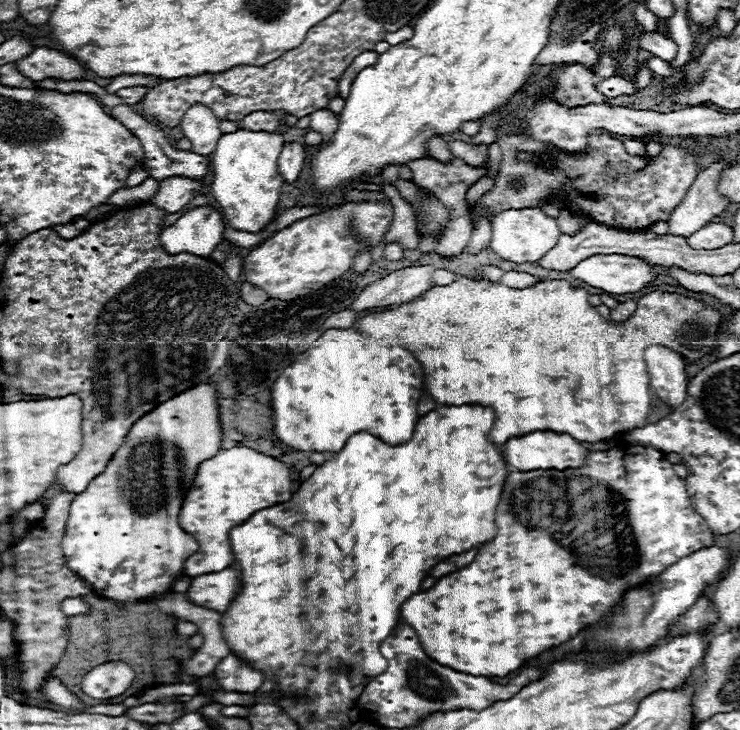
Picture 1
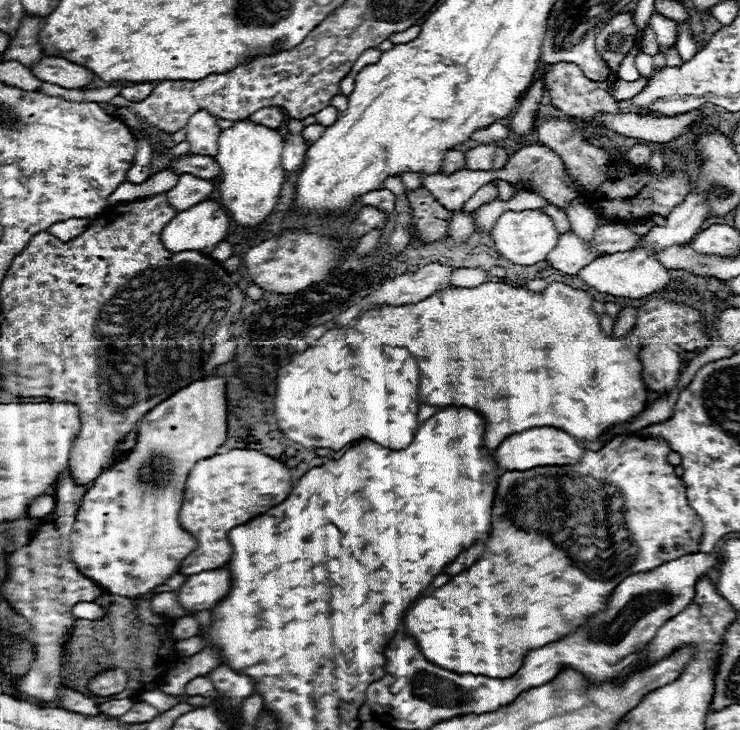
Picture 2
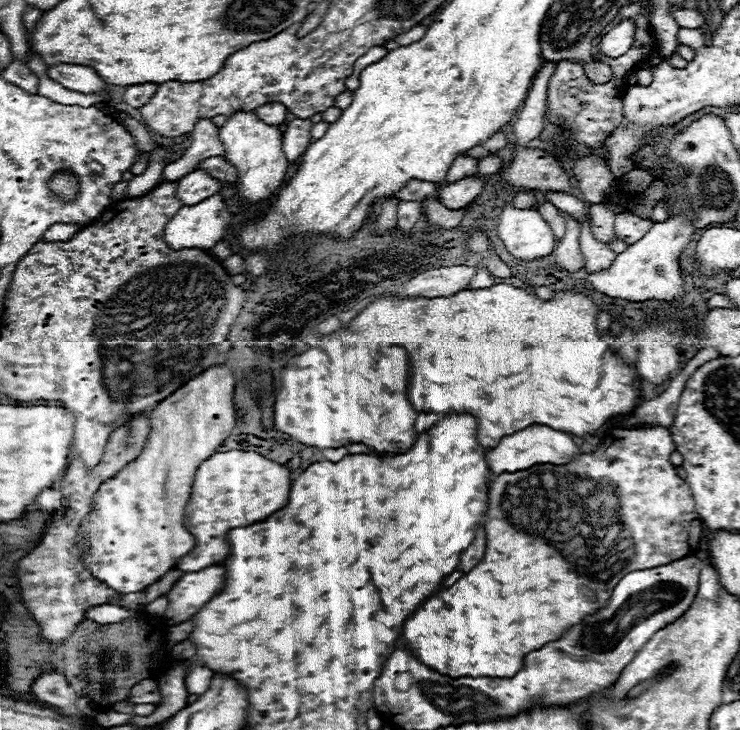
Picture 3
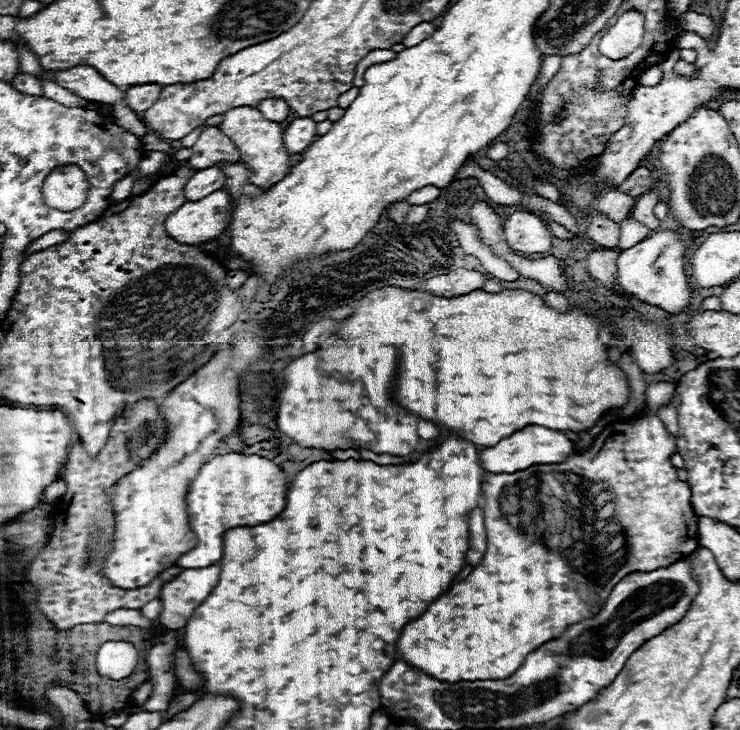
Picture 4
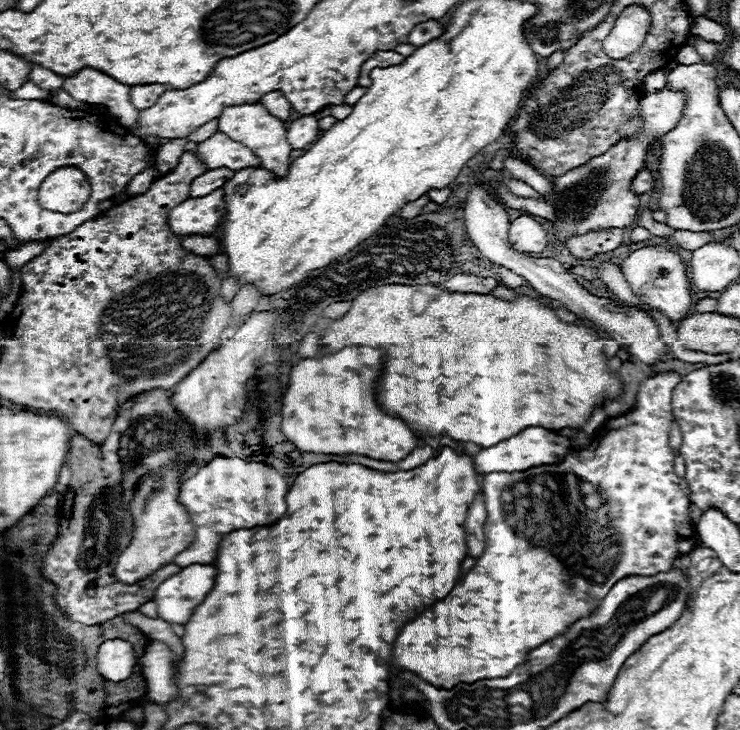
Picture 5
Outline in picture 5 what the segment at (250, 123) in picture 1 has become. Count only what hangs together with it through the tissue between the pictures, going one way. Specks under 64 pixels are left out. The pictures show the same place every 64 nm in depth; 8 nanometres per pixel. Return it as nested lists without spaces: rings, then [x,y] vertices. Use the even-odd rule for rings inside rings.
[[[268,92],[268,94],[262,96],[260,102],[262,102],[262,104],[270,110],[270,114],[274,114],[276,118],[280,118],[280,120],[284,120],[284,122],[290,118],[292,104],[288,102],[288,98],[286,98],[282,92]]]

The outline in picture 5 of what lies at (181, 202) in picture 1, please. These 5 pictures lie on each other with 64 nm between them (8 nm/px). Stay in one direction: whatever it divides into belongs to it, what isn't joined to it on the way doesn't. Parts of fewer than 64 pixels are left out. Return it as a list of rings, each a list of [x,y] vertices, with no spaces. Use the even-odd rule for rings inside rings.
[[[214,168],[214,170],[208,170],[206,174],[198,176],[198,178],[192,182],[192,186],[190,186],[190,196],[192,196],[192,198],[206,196],[206,194],[210,194],[212,190],[222,188],[232,176],[234,176],[234,172],[228,170],[228,168]]]

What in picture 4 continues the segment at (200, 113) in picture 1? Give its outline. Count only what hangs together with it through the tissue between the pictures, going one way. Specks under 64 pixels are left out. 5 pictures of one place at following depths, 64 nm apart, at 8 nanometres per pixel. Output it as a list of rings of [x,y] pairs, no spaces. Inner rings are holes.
[[[210,126],[200,134],[196,144],[192,146],[192,156],[188,162],[196,170],[204,170],[218,162],[238,164],[240,160],[242,158],[236,144],[230,138],[226,138],[216,126]]]

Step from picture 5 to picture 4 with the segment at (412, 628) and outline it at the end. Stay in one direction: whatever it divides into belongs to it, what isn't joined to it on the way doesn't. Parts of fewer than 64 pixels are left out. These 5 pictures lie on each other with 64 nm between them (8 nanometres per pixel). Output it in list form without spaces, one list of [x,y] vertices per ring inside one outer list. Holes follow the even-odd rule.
[[[654,382],[654,384],[650,384],[650,386],[646,388],[646,394],[644,394],[644,410],[642,410],[642,414],[636,416],[634,420],[628,420],[628,422],[624,424],[624,430],[622,430],[622,432],[618,432],[618,430],[612,432],[596,452],[590,450],[590,452],[586,452],[586,454],[572,454],[572,456],[568,456],[568,460],[562,462],[562,464],[536,464],[536,466],[530,466],[530,468],[520,470],[520,472],[514,472],[514,474],[488,474],[488,476],[482,478],[484,524],[486,524],[486,538],[488,538],[488,548],[486,548],[486,552],[484,552],[484,558],[480,560],[478,566],[474,566],[474,570],[472,570],[462,582],[454,584],[444,596],[440,596],[438,600],[434,600],[434,602],[426,608],[426,612],[422,612],[416,620],[410,620],[410,622],[402,628],[402,634],[400,634],[398,642],[396,642],[396,646],[398,646],[398,654],[402,656],[404,662],[408,662],[410,666],[414,666],[414,668],[426,672],[428,676],[432,676],[432,678],[436,678],[436,680],[440,680],[440,682],[450,682],[450,684],[460,682],[460,680],[470,680],[470,682],[474,682],[474,680],[498,680],[498,678],[508,678],[510,674],[514,674],[514,670],[518,670],[518,668],[522,666],[522,662],[524,662],[524,658],[526,658],[528,652],[536,650],[538,646],[542,646],[542,644],[548,642],[548,640],[560,638],[562,632],[564,632],[570,624],[576,624],[576,622],[580,622],[580,620],[584,620],[584,618],[590,618],[594,612],[592,612],[592,608],[586,606],[586,602],[600,602],[600,608],[602,608],[602,604],[606,602],[610,590],[620,582],[620,578],[624,578],[626,574],[632,574],[632,572],[652,572],[652,570],[656,570],[656,568],[666,568],[666,566],[670,566],[670,564],[682,560],[684,556],[688,556],[688,554],[692,554],[692,552],[696,550],[696,546],[698,546],[698,540],[696,540],[696,534],[698,534],[698,516],[694,514],[694,510],[692,510],[692,506],[690,506],[690,488],[688,488],[686,482],[680,482],[680,480],[676,478],[676,476],[678,476],[678,474],[676,474],[676,468],[674,468],[672,462],[670,462],[672,454],[676,452],[676,442],[674,442],[674,438],[670,438],[670,434],[668,434],[664,422],[662,422],[662,420],[658,418],[658,414],[656,414],[656,410],[658,410],[660,406],[664,406],[664,404],[670,402],[670,398],[672,398],[672,394],[674,394],[674,386],[676,386],[676,382]]]

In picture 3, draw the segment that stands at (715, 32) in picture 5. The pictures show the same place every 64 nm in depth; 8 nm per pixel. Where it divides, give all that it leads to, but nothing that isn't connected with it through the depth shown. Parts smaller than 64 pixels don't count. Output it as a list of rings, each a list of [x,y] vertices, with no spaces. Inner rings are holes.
[[[686,8],[676,10],[672,16],[680,28],[700,28],[706,22],[702,14],[698,14],[696,10],[686,10]]]

